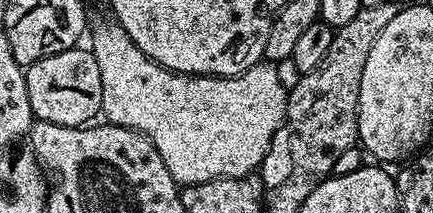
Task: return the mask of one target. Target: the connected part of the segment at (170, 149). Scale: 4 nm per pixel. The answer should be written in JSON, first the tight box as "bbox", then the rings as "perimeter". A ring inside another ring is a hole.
{"bbox":[91,20,287,187],"perimeter":[[[116,20],[108,21],[97,22],[94,26],[92,23],[91,26],[91,34],[93,30],[91,49],[95,56],[95,64],[99,64],[99,80],[103,80],[101,114],[103,115],[104,121],[114,126],[126,126],[132,130],[139,131],[140,134],[147,135],[151,140],[151,144],[155,144],[159,156],[163,156],[163,164],[167,164],[167,172],[171,172],[171,176],[177,181],[178,187],[198,186],[207,180],[219,180],[220,178],[250,177],[260,167],[261,161],[265,159],[265,154],[269,151],[269,145],[275,136],[275,132],[285,120],[287,91],[283,88],[283,84],[279,84],[279,72],[277,71],[276,65],[262,60],[257,65],[251,67],[250,70],[245,70],[241,74],[235,74],[231,78],[202,76],[199,74],[177,74],[173,70],[168,70],[167,67],[161,66],[155,60],[147,57],[135,44],[135,40],[131,40],[131,36],[127,36],[127,32]]]}

